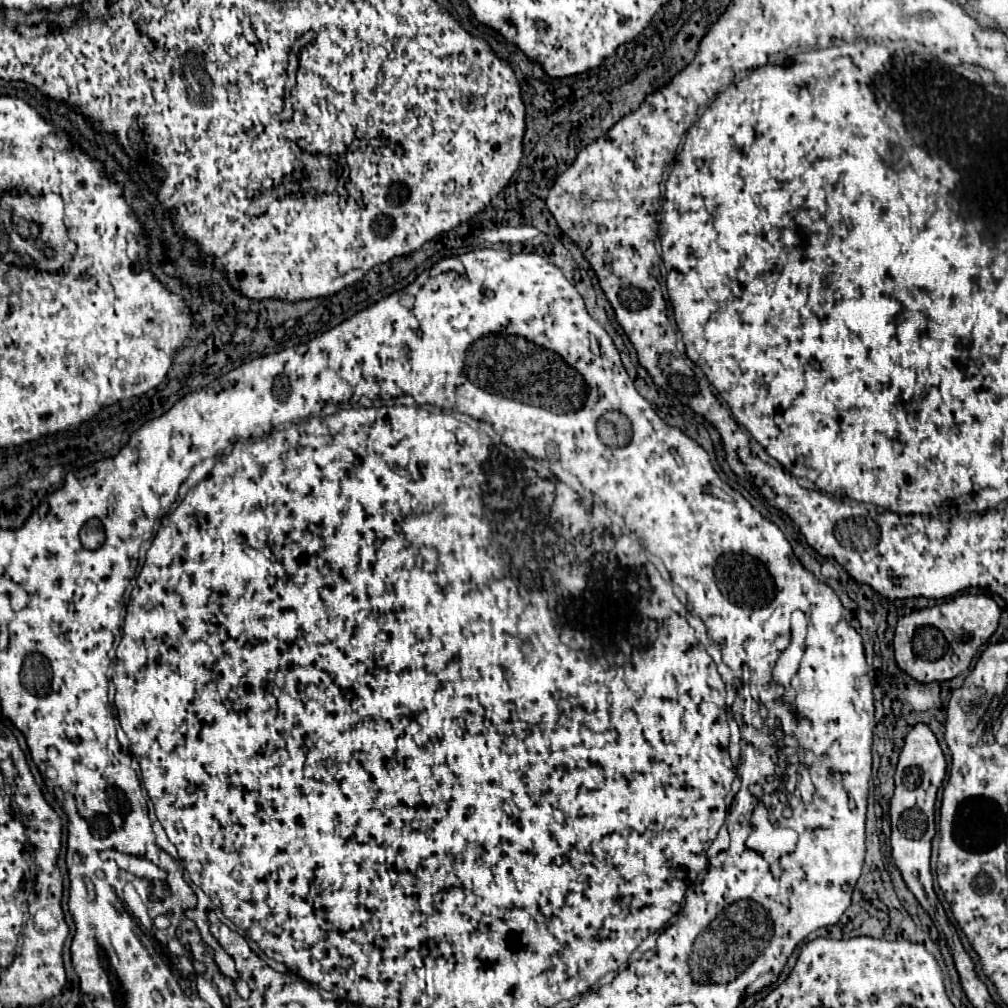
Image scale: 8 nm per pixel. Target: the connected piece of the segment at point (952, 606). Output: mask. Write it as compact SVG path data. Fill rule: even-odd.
M956 595L934 607L926 607L902 617L896 625L894 653L902 671L920 683L954 679L966 671L980 651L980 647L996 631L1000 619L1000 607L990 595Z

